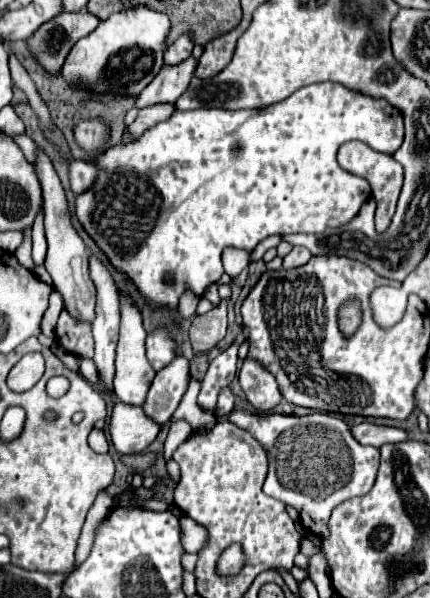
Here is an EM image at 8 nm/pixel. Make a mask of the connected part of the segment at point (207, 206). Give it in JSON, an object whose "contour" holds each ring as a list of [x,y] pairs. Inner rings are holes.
{"contour":[[[318,82],[300,88],[292,96],[288,96],[282,102],[276,102],[266,108],[258,110],[218,110],[218,108],[198,108],[198,110],[186,110],[186,112],[174,112],[168,120],[156,124],[154,128],[146,130],[136,142],[130,144],[116,144],[104,156],[100,156],[98,164],[98,184],[90,188],[88,192],[76,196],[76,214],[86,232],[96,240],[96,244],[102,248],[102,252],[110,258],[110,262],[124,274],[132,278],[136,288],[152,302],[156,310],[174,310],[178,306],[180,294],[190,288],[196,294],[202,294],[204,288],[212,282],[220,280],[220,254],[224,246],[238,246],[244,250],[254,250],[260,240],[264,240],[270,234],[296,234],[296,232],[308,232],[308,234],[320,234],[328,228],[338,228],[348,224],[366,202],[366,190],[370,198],[370,184],[364,182],[364,178],[354,176],[340,168],[336,154],[340,144],[348,140],[362,140],[370,148],[394,154],[402,140],[404,140],[404,118],[396,106],[392,106],[384,98],[374,98],[356,90],[346,88],[344,84],[336,82]]]}

